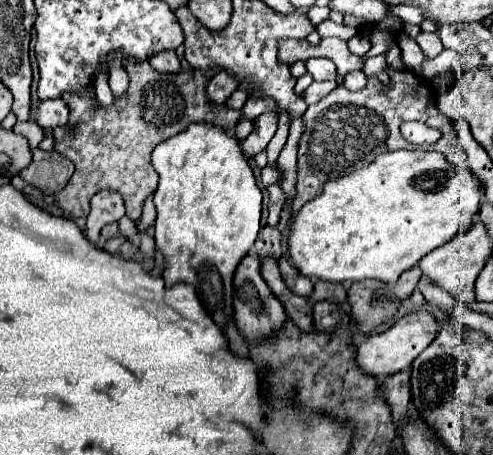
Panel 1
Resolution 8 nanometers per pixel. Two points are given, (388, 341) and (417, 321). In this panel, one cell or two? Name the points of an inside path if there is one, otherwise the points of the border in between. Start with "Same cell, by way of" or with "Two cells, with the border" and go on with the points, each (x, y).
Same cell, by way of (404, 330)

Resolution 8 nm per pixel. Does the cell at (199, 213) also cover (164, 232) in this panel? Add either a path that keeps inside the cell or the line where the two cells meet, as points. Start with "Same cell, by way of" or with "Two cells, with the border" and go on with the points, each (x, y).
Same cell, by way of (187, 217)

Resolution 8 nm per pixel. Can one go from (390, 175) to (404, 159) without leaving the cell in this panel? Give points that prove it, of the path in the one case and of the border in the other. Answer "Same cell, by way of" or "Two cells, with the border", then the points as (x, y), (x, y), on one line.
Same cell, by way of (396, 168)

